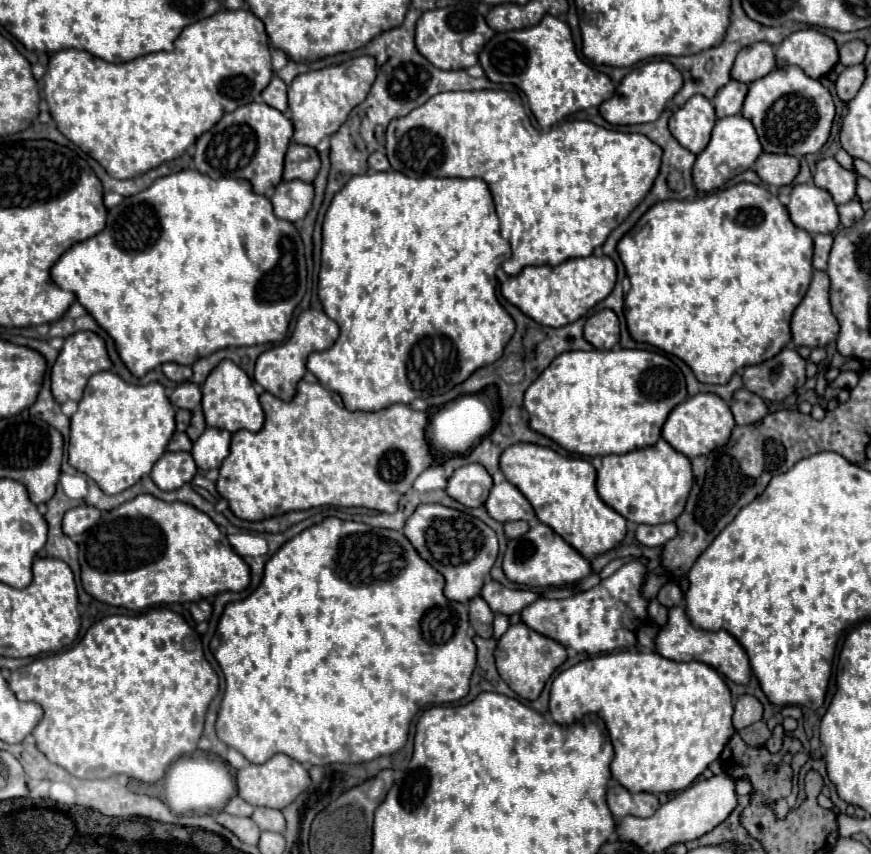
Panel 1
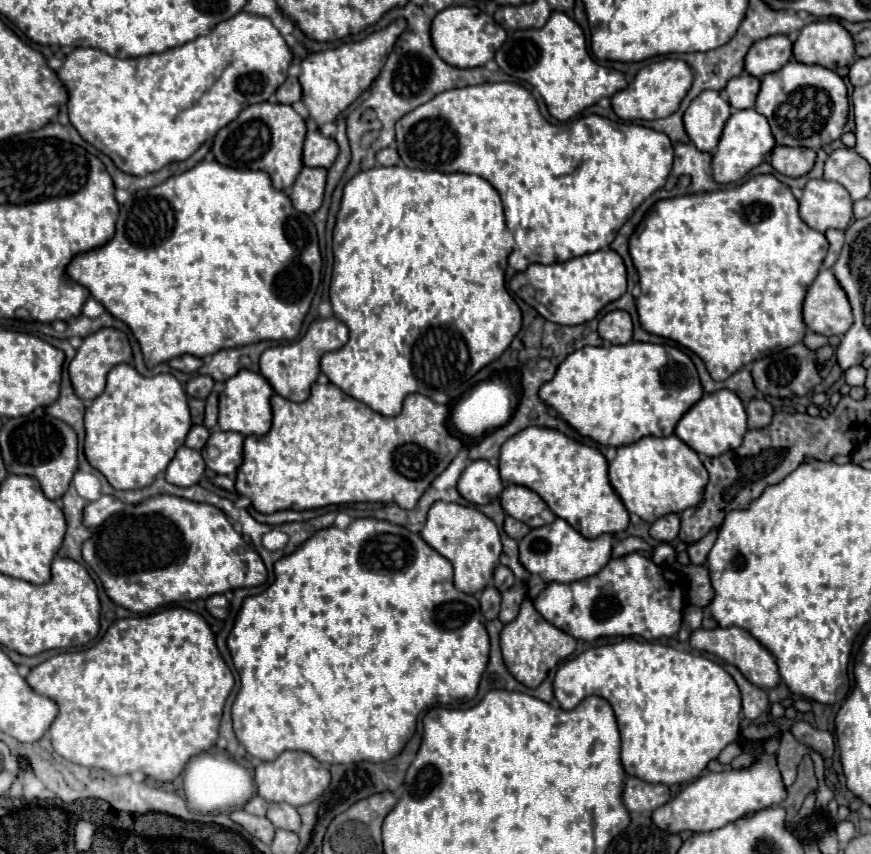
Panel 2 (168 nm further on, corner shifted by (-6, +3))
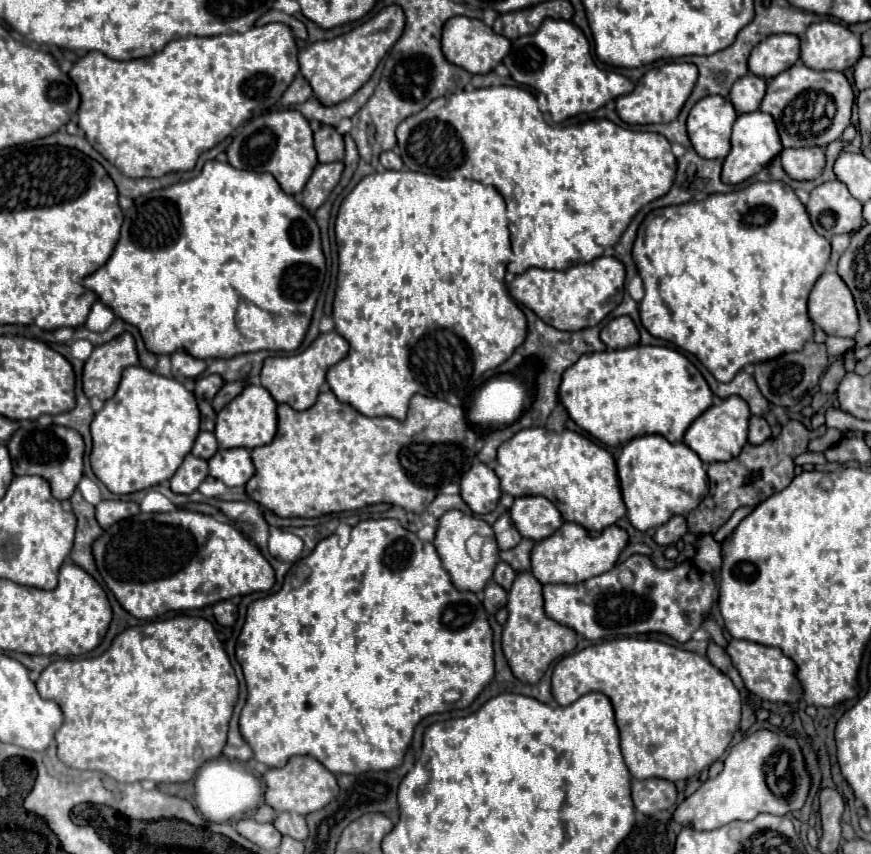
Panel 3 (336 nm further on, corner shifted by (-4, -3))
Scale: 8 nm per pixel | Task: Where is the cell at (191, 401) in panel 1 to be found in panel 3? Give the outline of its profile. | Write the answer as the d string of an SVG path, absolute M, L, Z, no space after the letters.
M212 374L212 376L202 376L202 378L196 380L194 394L196 394L198 400L212 400L214 394L222 388L222 384L224 384L224 380L222 380L220 376L216 376L216 374Z

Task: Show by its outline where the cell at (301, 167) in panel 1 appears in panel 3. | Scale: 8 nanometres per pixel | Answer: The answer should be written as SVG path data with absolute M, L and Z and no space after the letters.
M322 126L318 132L314 132L314 148L318 154L318 164L342 162L344 158L342 136L332 126Z

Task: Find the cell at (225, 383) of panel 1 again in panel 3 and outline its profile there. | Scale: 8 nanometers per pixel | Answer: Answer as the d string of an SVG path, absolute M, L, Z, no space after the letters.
M244 386L244 390L228 402L216 418L216 430L214 430L220 448L256 448L270 444L276 434L276 402L270 396L270 392L264 386Z

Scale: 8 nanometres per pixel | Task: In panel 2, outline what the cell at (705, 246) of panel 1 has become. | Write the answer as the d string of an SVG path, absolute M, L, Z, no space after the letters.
M760 174L760 176L752 176L750 180L732 186L732 188L724 188L724 190L716 190L716 192L704 192L704 194L688 194L688 196L676 196L676 198L666 198L656 202L650 208L650 216L646 214L644 218L644 228L642 232L634 232L634 236L630 238L630 256L634 260L634 266L638 270L640 276L640 296L636 300L636 308L638 308L638 316L640 316L640 324L646 332L662 336L662 338L670 338L678 344L682 344L684 348L692 350L694 354L698 354L710 376L714 380L726 380L730 378L738 368L760 360L762 356L778 350L778 348L790 348L796 342L800 342L806 334L806 322L802 318L802 302L804 296L812 284L812 280L816 278L820 264L824 260L828 252L828 240L822 232L810 228L798 214L798 200L794 198L794 194L790 192L790 188L786 184L782 184L776 176L772 174Z

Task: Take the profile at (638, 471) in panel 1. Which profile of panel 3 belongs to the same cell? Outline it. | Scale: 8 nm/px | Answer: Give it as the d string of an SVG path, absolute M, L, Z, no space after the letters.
M642 436L630 440L616 460L622 498L628 518L636 530L662 526L672 516L694 510L708 494L708 476L702 460L684 442L670 444L664 436Z

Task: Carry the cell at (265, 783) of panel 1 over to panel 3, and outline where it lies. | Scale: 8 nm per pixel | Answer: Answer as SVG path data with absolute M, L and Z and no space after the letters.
M294 756L282 768L268 768L262 776L266 790L264 800L276 812L296 812L296 814L310 814L324 808L332 798L336 798L336 778L330 770L326 770L316 758L312 756Z

